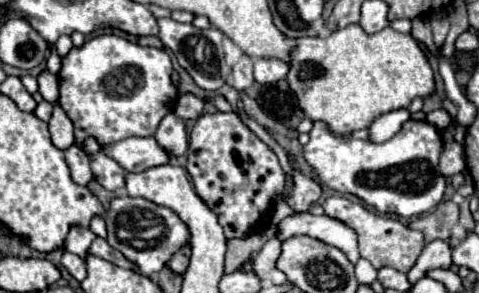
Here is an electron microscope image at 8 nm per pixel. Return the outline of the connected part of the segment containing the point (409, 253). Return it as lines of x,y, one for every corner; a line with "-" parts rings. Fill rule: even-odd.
333,195
333,197
327,197
325,203
323,203
323,209
329,217
335,217
343,223
347,223
349,227
353,227
359,235
359,253
363,259
371,261
371,265
375,269
381,269
381,267
393,267
401,273
407,273
413,265
415,265
415,259
419,257
419,251
423,249
423,233
419,231
413,231
405,225
401,225
397,219
387,219
387,217
379,217
371,211
367,211
361,203
353,203
341,195

